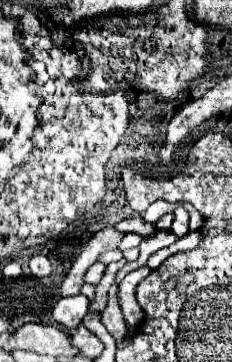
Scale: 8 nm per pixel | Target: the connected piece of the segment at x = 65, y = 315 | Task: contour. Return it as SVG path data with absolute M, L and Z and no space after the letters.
M76 294L72 298L60 298L52 308L52 316L66 330L74 330L82 322L84 314L88 312L88 306L90 300L82 294Z

